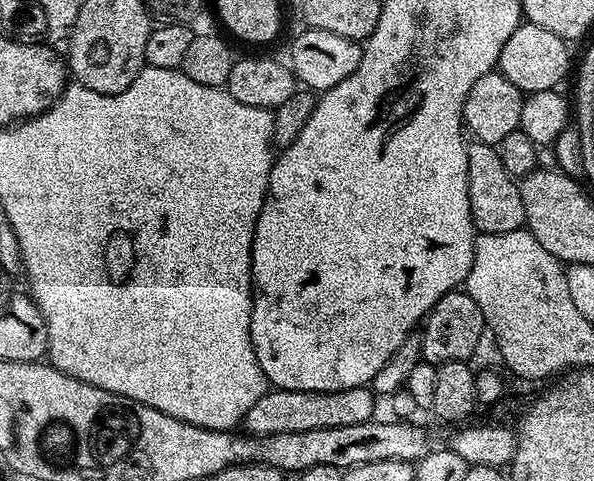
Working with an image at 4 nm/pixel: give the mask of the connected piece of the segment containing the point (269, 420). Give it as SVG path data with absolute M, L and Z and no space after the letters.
M369 387L352 390L336 390L335 392L297 392L274 388L258 399L256 406L248 410L244 421L251 433L263 436L277 432L299 432L300 430L316 430L340 426L356 426L356 422L364 422L375 415L375 393Z

